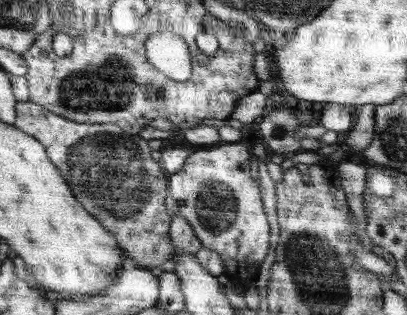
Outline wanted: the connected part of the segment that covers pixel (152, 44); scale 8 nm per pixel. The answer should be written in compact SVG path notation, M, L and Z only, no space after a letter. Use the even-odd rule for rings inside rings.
M150 35L145 42L145 55L152 66L155 66L173 81L188 82L191 77L191 73L193 72L191 53L185 50L179 39L166 37L160 40L159 37Z

